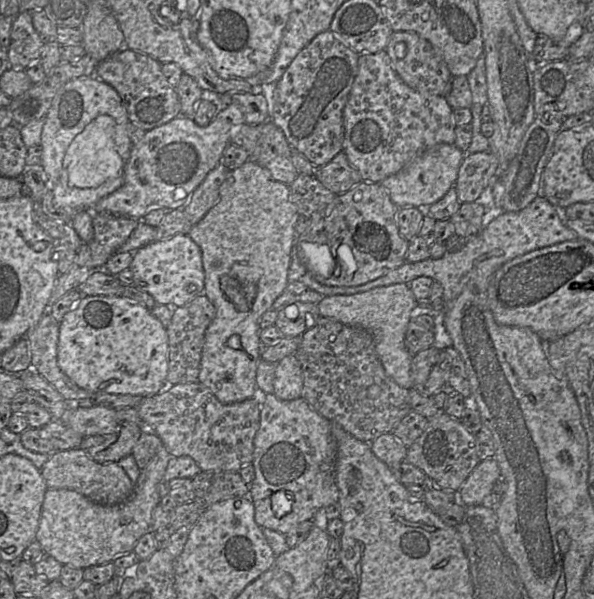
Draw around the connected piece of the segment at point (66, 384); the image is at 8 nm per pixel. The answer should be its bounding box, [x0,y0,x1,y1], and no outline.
[26,311,94,407]

